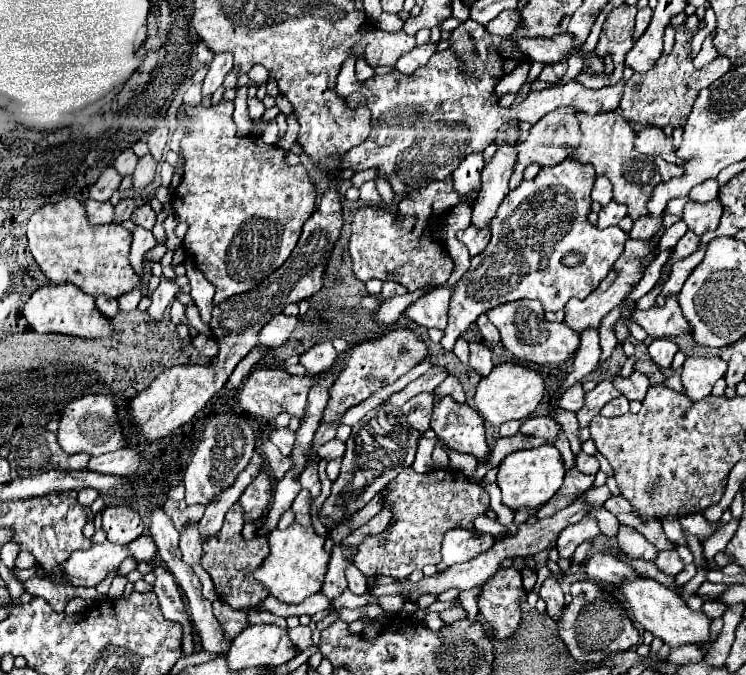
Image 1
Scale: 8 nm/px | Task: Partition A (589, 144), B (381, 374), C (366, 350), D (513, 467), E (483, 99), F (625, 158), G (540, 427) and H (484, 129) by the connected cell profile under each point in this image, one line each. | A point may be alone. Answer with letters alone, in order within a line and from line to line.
A F
B C
D
E H
G

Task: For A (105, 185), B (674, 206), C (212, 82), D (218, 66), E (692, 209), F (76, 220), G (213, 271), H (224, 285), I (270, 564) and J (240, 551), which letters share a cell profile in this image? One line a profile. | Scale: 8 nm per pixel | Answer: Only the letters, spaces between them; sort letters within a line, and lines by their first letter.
A
B
C D
E
F
G H
I
J

